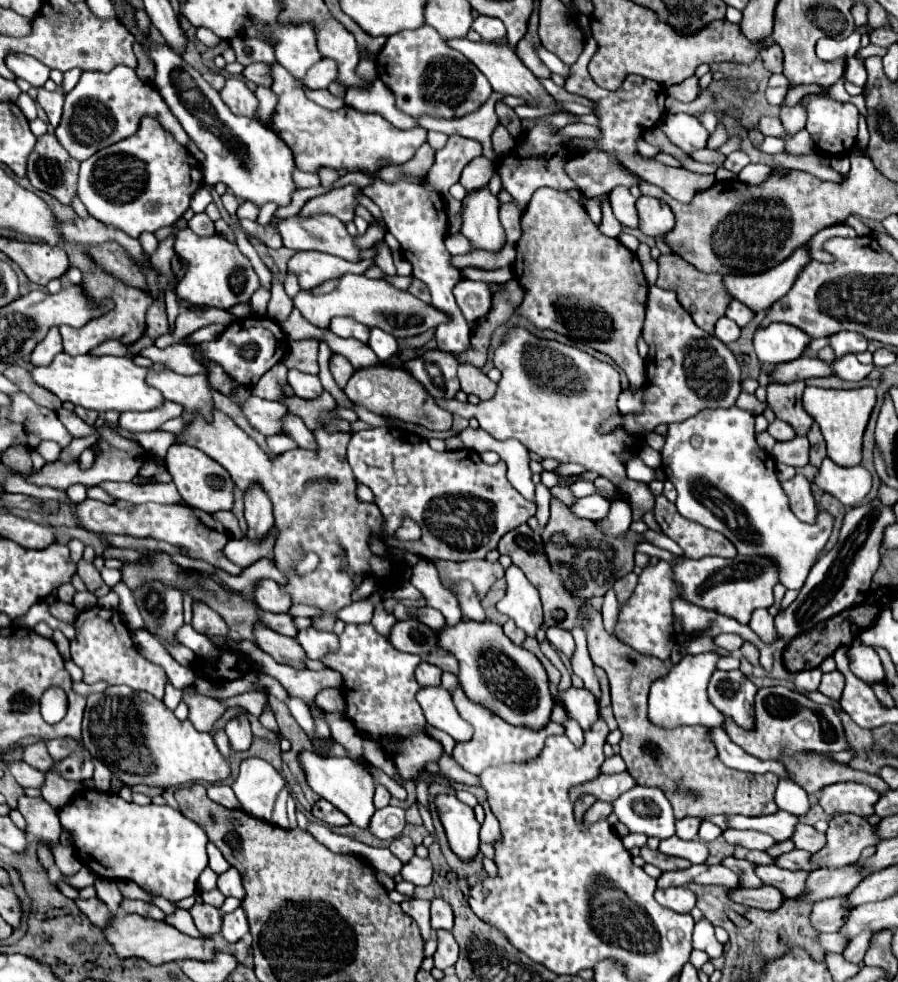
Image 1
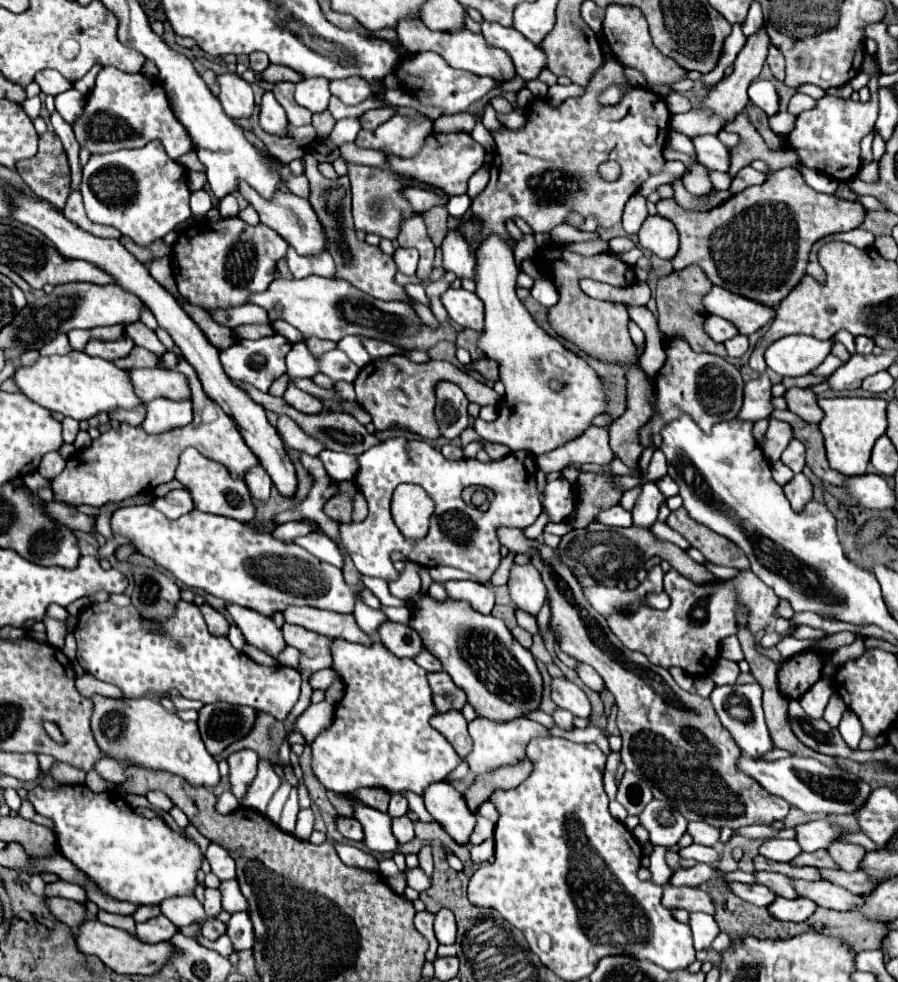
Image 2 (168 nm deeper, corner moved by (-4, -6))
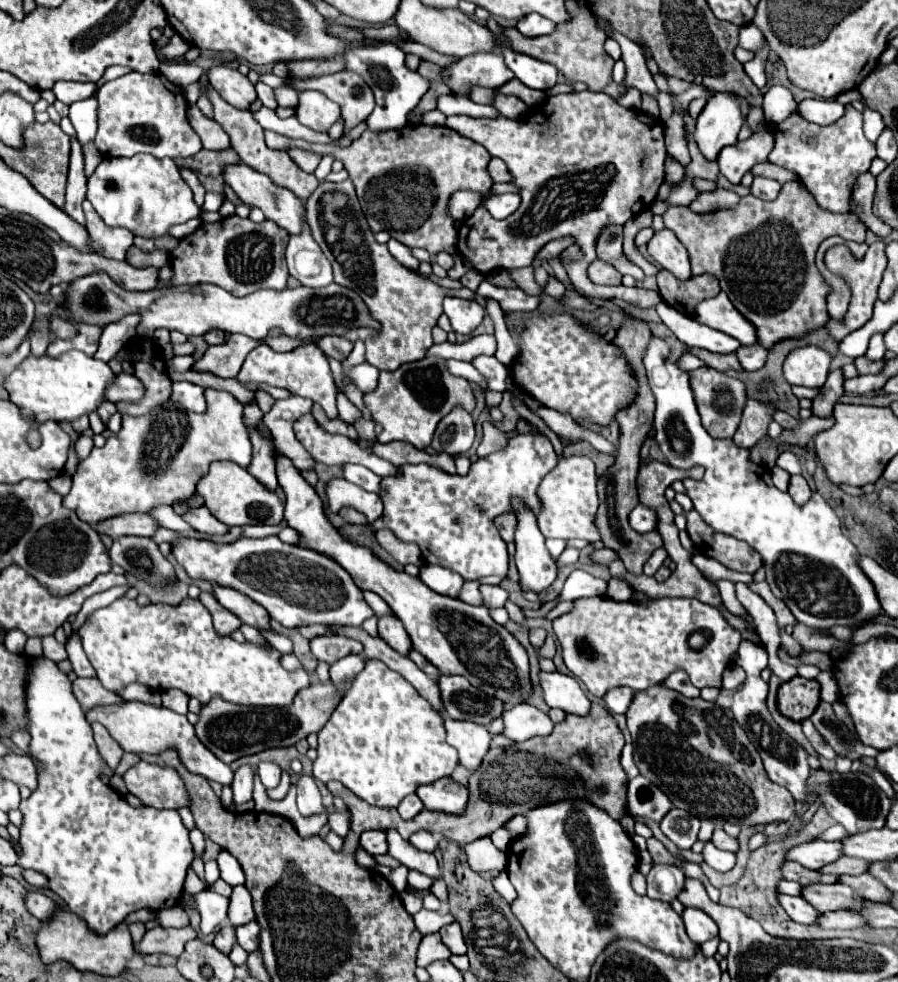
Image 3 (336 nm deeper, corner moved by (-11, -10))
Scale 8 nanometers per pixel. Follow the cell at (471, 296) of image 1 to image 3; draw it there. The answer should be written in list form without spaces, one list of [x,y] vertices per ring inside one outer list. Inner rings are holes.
[[[457,297],[443,299],[443,311],[449,317],[453,331],[463,335],[473,333],[485,317],[485,309],[477,301],[467,301]]]

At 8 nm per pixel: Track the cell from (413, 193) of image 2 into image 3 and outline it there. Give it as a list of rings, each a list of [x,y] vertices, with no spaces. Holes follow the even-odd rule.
[[[455,191],[449,197],[449,205],[447,211],[453,219],[467,219],[473,215],[473,211],[481,205],[481,193],[473,193],[473,191]]]

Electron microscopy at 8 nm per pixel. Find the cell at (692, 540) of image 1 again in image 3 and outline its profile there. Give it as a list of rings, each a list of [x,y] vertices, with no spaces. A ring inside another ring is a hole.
[[[695,509],[685,513],[687,533],[695,543],[695,549],[707,557],[713,557],[721,565],[733,571],[755,573],[761,567],[761,557],[743,541],[713,531]]]

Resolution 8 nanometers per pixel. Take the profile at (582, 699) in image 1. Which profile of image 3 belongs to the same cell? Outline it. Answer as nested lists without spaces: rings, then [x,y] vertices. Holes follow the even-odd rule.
[[[559,671],[541,673],[541,687],[545,703],[549,707],[557,707],[573,715],[587,715],[591,709],[587,695],[579,687],[579,683],[569,675],[563,675]]]

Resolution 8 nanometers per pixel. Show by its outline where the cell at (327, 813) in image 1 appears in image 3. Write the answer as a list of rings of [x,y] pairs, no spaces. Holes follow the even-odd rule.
[[[365,831],[359,837],[359,845],[371,853],[371,855],[379,855],[379,853],[387,853],[387,839],[383,831]]]

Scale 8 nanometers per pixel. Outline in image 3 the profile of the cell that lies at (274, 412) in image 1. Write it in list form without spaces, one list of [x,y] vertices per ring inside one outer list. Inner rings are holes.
[[[303,415],[301,419],[297,419],[293,431],[299,443],[307,449],[307,453],[311,453],[315,463],[323,463],[323,465],[359,463],[371,469],[373,473],[377,473],[379,477],[395,475],[395,467],[391,463],[363,451],[355,441],[343,435],[327,433],[325,429],[319,427],[313,415]]]

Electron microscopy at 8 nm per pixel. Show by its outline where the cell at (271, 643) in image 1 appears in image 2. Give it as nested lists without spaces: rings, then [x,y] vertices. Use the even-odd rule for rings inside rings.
[[[226,603],[226,609],[250,645],[272,657],[286,647],[282,631],[276,627],[272,617],[260,615],[258,611],[248,611],[248,607],[236,607],[232,603]]]

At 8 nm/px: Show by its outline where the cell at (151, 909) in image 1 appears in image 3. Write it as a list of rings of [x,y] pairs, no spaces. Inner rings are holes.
[[[161,925],[149,929],[139,945],[135,945],[137,953],[169,953],[179,957],[187,941],[195,939],[197,933],[191,927],[183,929],[165,929]]]

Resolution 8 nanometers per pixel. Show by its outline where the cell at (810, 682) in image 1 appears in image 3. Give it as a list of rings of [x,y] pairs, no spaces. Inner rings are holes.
[[[821,701],[815,713],[811,715],[813,725],[817,731],[827,739],[827,743],[837,751],[837,755],[847,755],[849,759],[859,759],[859,757],[875,757],[879,751],[873,747],[865,747],[863,743],[855,741],[847,727],[835,717],[831,703]]]

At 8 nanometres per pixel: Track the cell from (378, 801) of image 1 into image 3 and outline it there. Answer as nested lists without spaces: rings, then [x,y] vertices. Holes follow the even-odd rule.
[[[407,795],[401,803],[399,803],[399,815],[403,817],[403,819],[411,819],[413,815],[417,815],[417,813],[421,813],[423,811],[423,803],[421,803],[421,799],[417,797],[417,795]]]

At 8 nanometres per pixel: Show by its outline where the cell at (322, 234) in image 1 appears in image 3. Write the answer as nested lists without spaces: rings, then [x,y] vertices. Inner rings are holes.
[[[235,163],[235,165],[229,165],[225,167],[223,171],[223,179],[225,183],[239,195],[239,199],[243,203],[247,203],[249,207],[259,207],[265,217],[273,223],[277,223],[281,229],[285,229],[287,233],[295,235],[303,229],[303,223],[305,223],[305,207],[303,207],[303,201],[299,201],[289,189],[283,189],[283,187],[277,187],[267,175],[251,169],[249,165],[245,163]]]

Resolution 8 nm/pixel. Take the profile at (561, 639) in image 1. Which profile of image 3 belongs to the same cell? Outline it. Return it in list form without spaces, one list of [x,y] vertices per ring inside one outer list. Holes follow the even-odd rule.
[[[611,687],[611,691],[603,695],[603,703],[611,713],[625,713],[631,697],[633,697],[633,691],[629,687]]]

